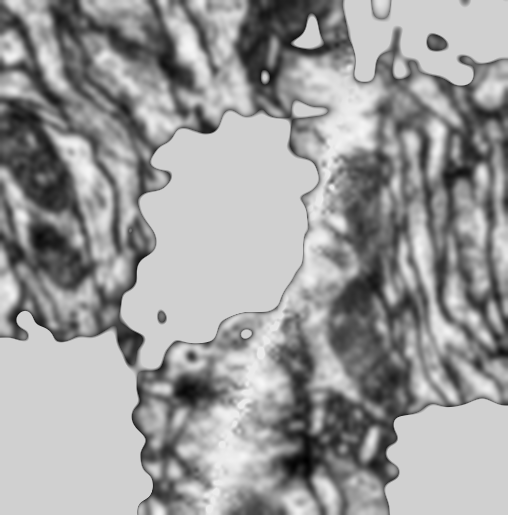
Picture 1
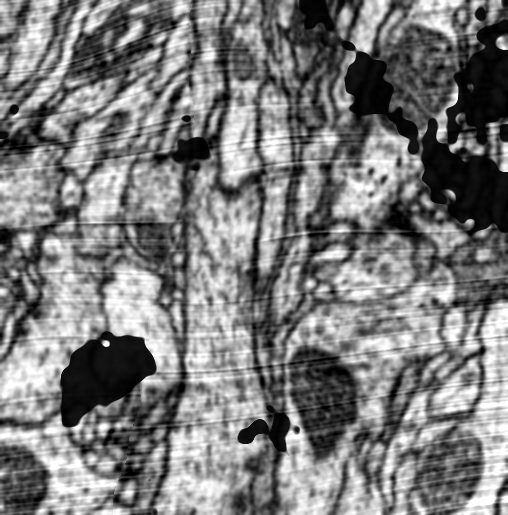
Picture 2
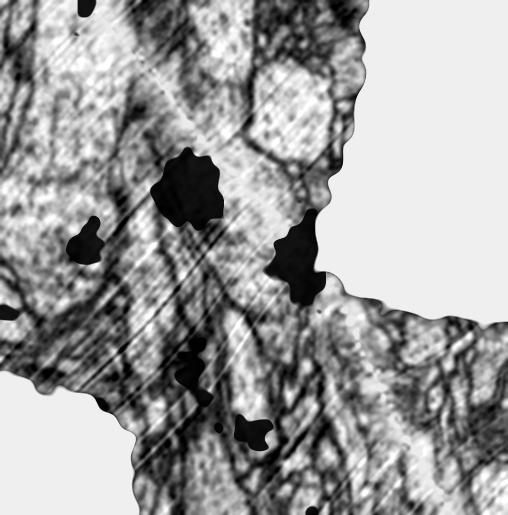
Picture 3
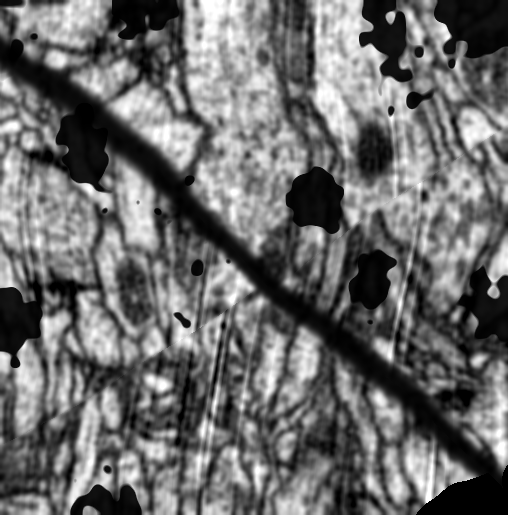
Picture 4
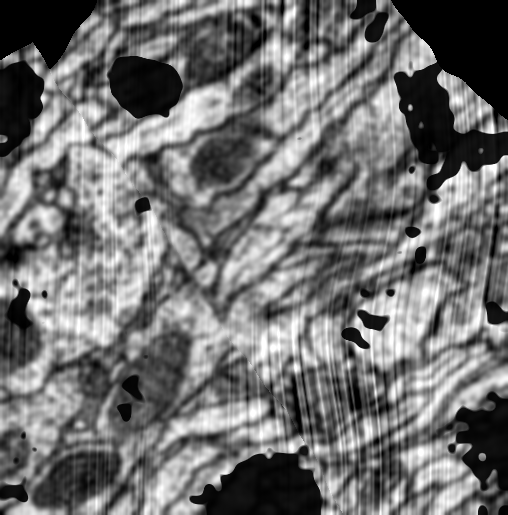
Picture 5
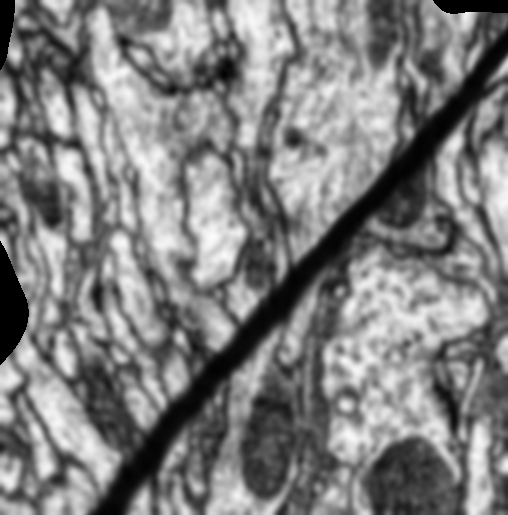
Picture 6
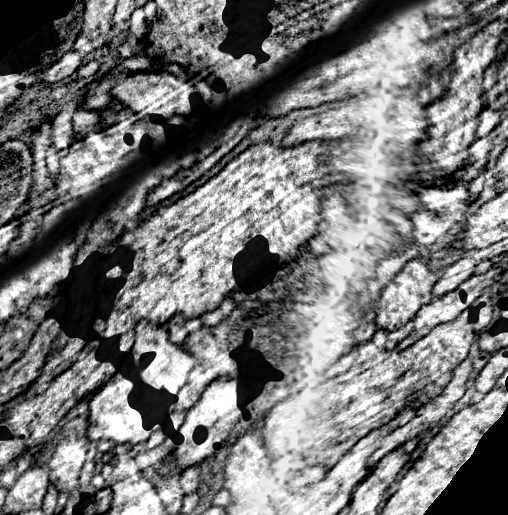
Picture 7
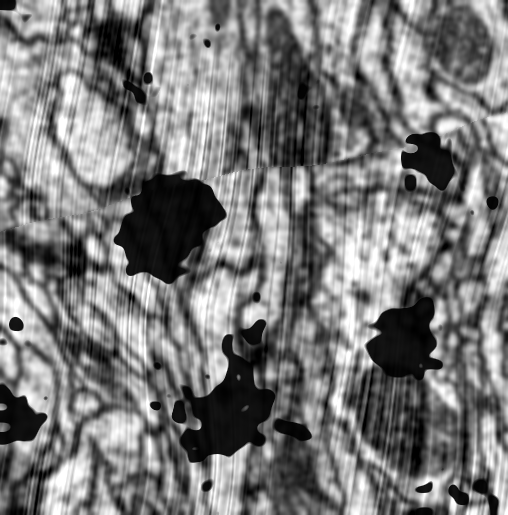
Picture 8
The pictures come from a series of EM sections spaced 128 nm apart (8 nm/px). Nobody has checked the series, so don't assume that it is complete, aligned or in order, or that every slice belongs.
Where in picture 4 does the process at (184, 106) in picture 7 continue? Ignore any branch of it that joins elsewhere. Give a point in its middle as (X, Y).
(500, 65)

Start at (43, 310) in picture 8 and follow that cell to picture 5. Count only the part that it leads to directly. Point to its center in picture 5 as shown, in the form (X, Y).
(447, 469)

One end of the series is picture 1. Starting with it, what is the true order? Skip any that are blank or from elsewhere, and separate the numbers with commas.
1, 5, 6, 8, 2, 4, 3, 7

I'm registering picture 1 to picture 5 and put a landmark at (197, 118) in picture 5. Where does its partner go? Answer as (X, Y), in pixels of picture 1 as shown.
(98, 202)

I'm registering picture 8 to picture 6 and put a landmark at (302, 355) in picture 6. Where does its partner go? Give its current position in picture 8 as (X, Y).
(281, 297)

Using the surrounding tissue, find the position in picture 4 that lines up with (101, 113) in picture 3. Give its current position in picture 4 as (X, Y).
(353, 135)

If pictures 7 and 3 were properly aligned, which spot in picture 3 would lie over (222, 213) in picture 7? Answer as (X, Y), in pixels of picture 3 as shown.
(235, 246)

